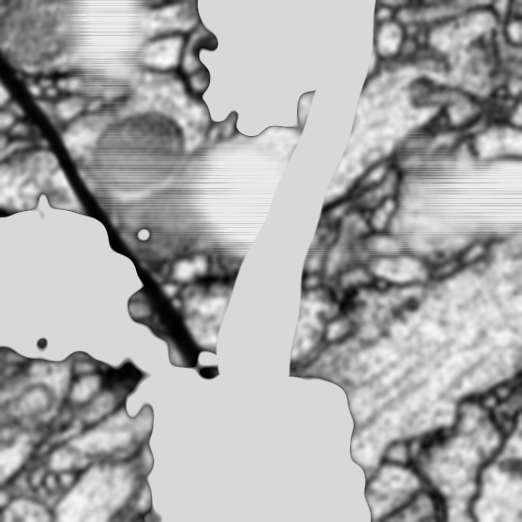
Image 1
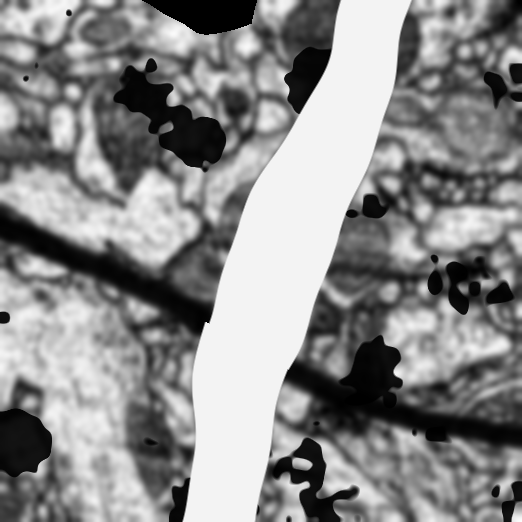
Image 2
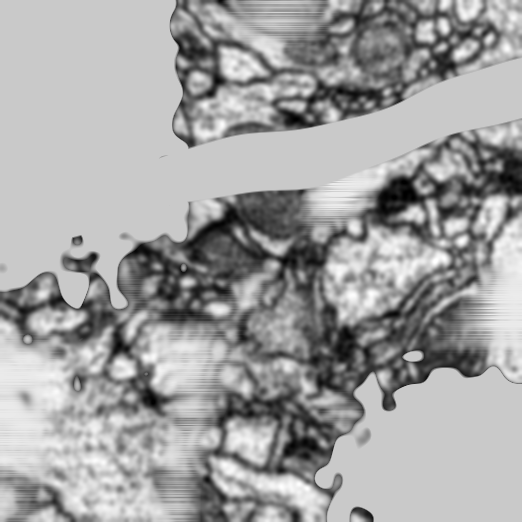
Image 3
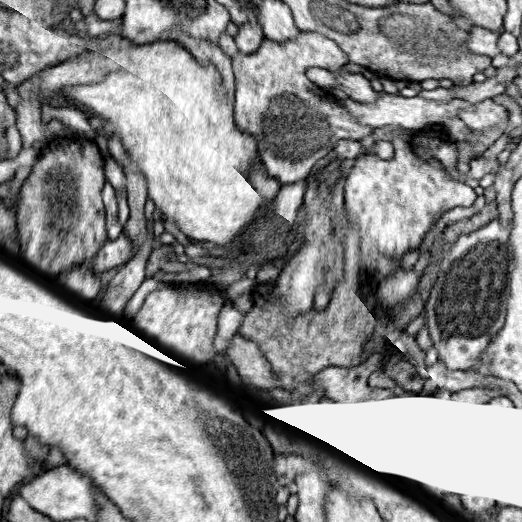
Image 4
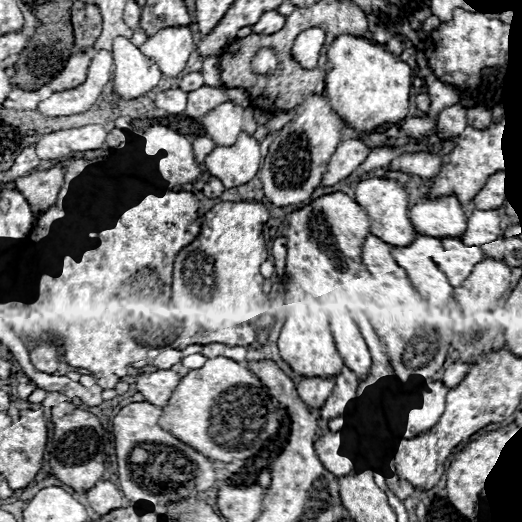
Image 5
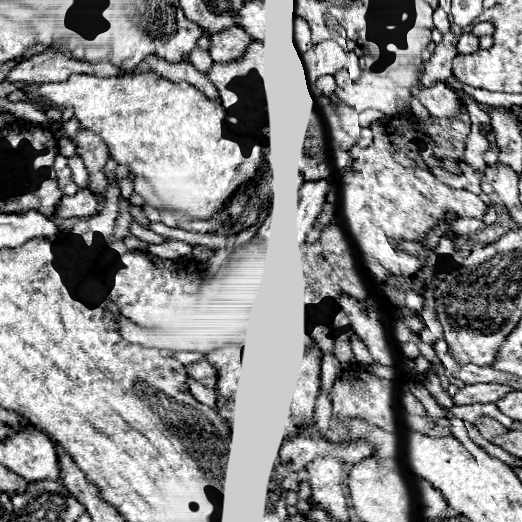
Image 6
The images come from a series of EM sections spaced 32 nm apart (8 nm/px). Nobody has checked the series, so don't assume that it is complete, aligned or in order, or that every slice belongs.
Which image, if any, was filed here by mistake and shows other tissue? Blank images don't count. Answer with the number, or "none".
5

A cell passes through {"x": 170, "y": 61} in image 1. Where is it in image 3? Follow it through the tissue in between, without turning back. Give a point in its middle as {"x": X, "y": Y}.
{"x": 240, "y": 65}

